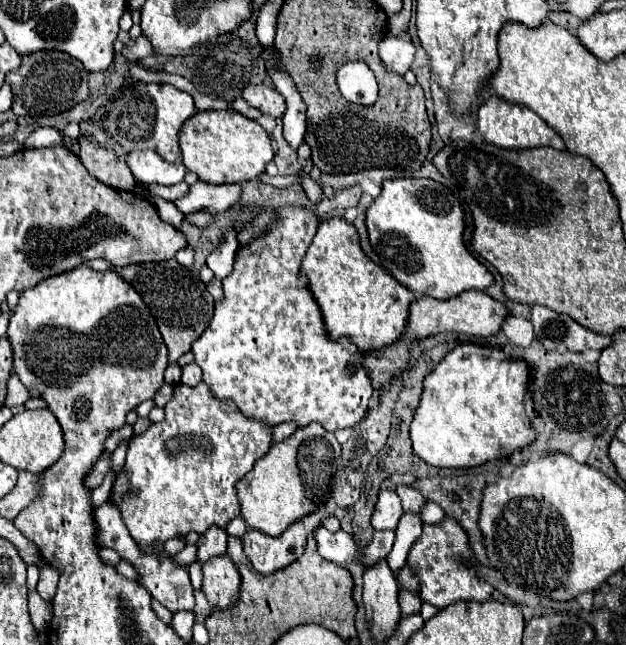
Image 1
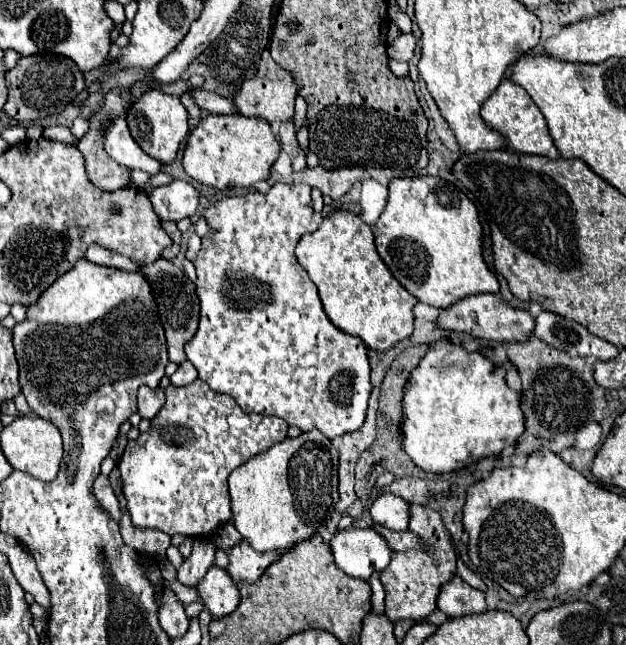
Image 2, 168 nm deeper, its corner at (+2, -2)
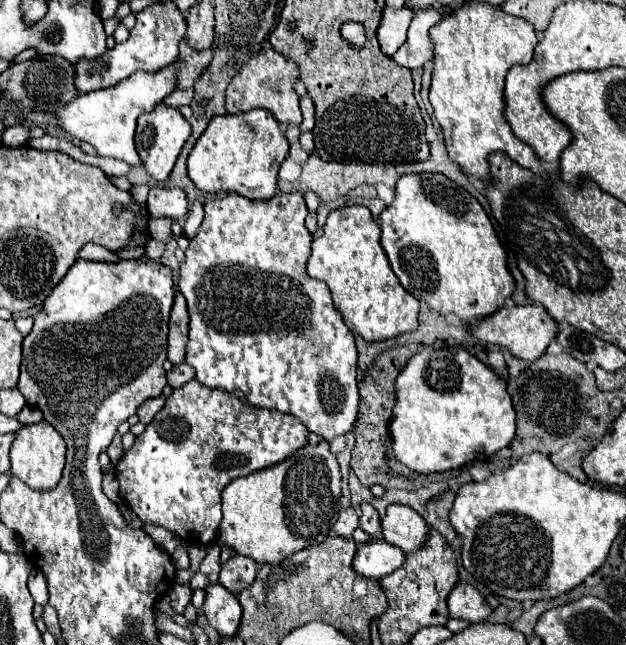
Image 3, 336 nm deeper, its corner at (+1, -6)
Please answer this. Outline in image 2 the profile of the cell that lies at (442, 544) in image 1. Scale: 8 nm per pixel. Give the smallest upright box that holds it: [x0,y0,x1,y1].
[437,576,487,618]

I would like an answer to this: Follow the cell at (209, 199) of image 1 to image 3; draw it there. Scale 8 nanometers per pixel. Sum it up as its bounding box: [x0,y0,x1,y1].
[146,188,188,220]

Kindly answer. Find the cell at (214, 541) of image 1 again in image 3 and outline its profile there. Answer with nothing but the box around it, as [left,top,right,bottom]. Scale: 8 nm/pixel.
[170,584,192,614]

